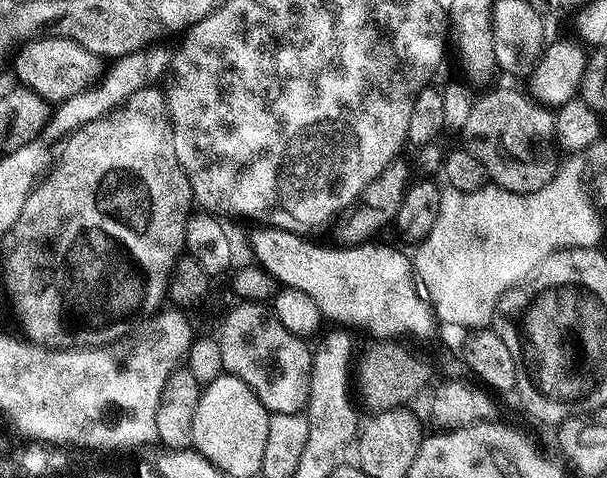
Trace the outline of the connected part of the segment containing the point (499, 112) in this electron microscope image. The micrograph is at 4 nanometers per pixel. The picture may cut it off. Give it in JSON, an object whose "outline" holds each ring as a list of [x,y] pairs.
{"outline":[[[498,88],[482,97],[479,95],[472,103],[470,115],[460,135],[460,140],[464,142],[463,149],[484,166],[489,181],[509,192],[540,190],[554,177],[560,163],[560,152],[554,135],[555,113],[525,91],[522,92],[516,92],[512,88]]]}

